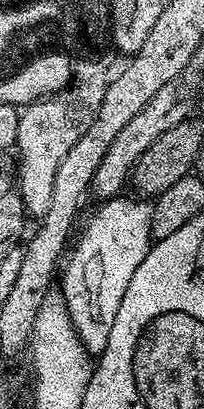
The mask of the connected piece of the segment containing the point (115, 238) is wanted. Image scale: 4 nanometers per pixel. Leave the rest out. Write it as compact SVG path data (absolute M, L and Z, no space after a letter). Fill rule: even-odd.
M116 198L98 205L99 209L88 222L83 237L70 251L67 269L65 264L61 272L61 284L63 280L65 288L61 295L67 302L79 341L92 354L105 350L109 330L113 330L113 318L117 318L121 298L125 298L125 290L129 287L129 278L133 278L133 270L145 262L145 254L153 243L151 204L143 198L123 199Z

